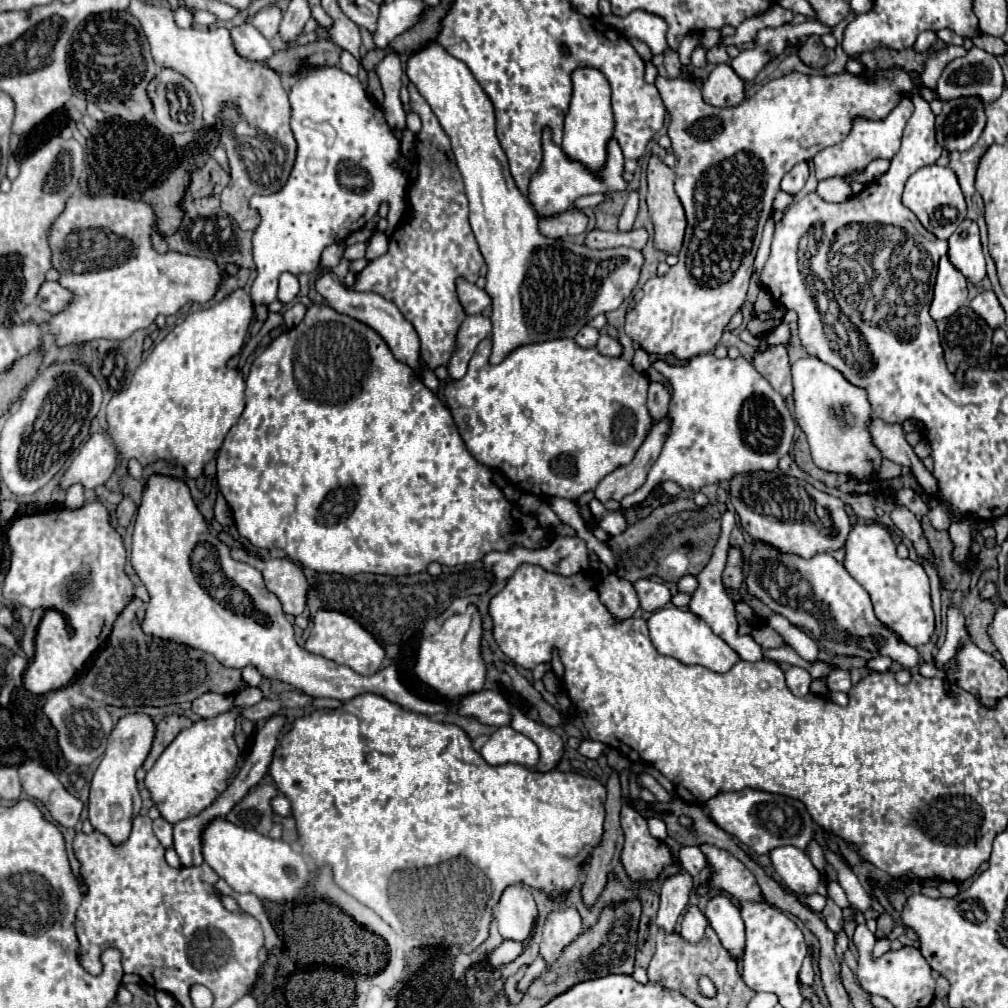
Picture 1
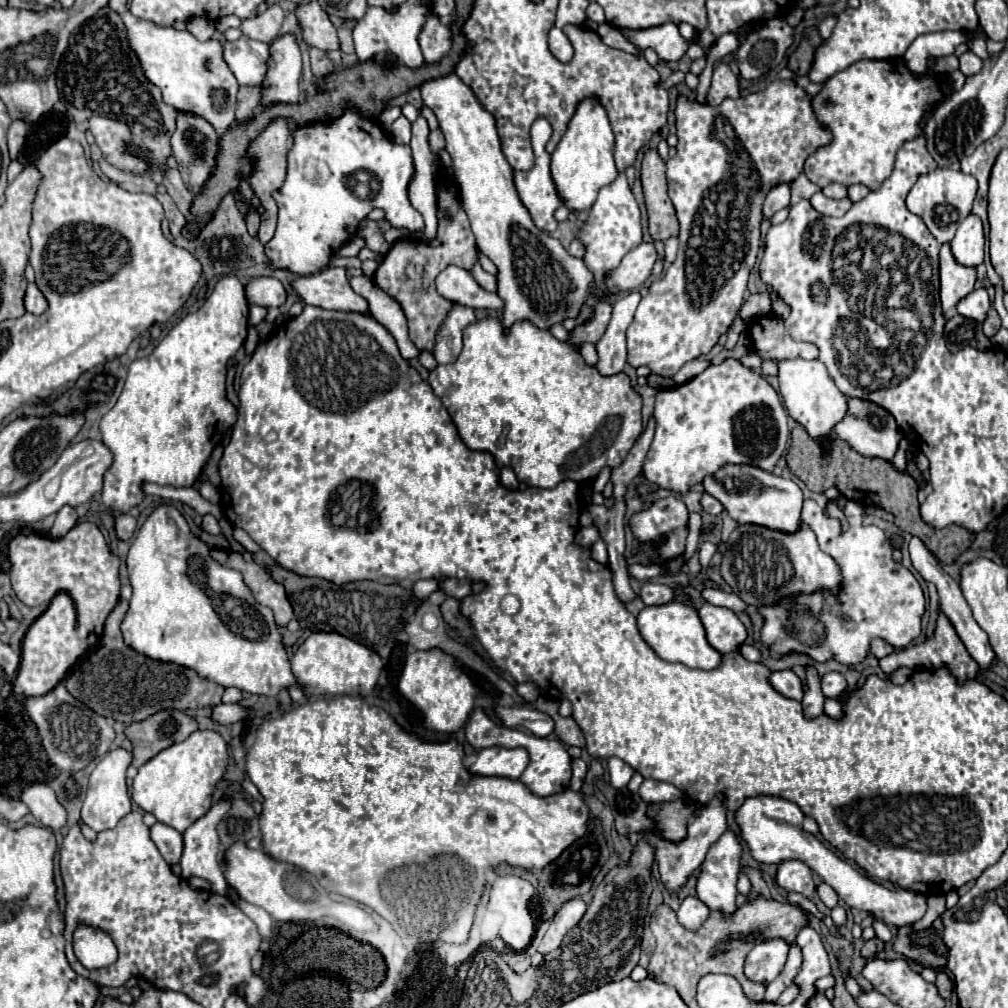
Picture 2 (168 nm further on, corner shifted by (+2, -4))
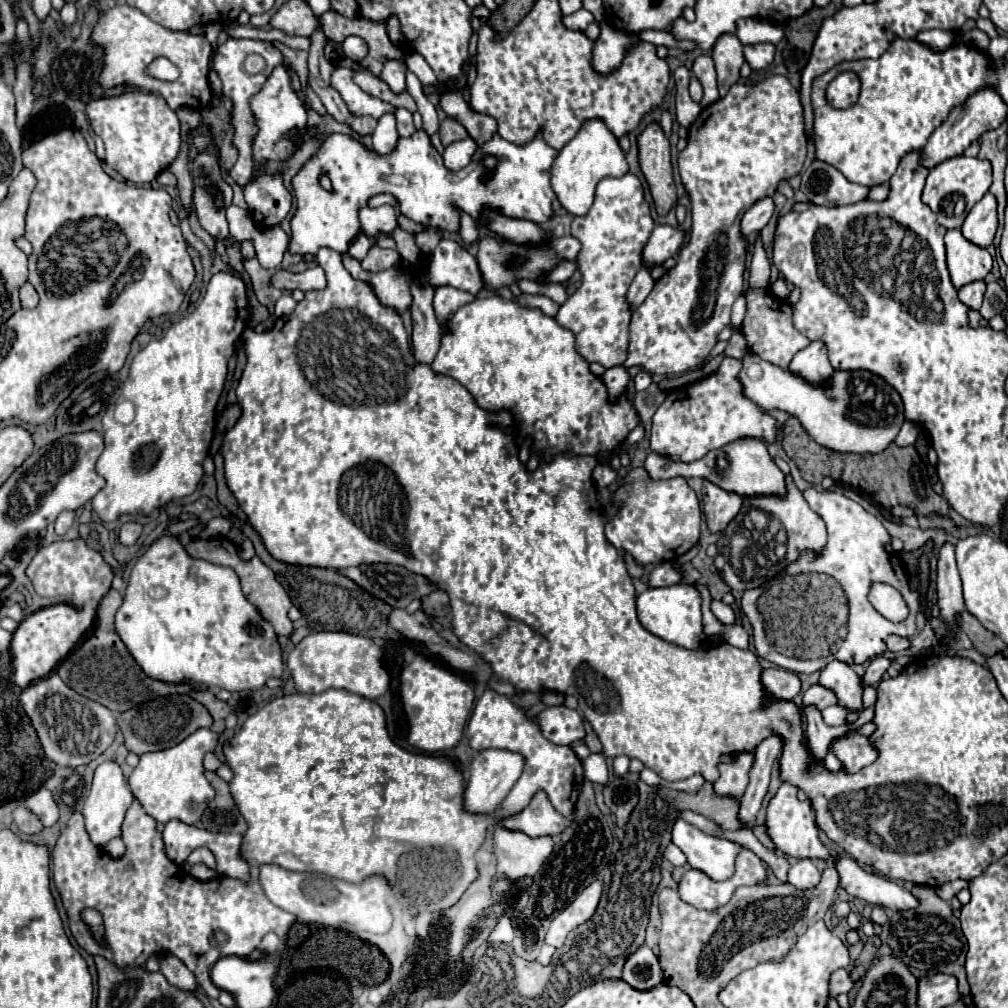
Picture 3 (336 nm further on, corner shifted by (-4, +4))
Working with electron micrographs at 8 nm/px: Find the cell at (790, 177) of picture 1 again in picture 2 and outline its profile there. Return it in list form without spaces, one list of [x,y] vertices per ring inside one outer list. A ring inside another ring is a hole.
[[[778,184],[766,196],[764,218],[772,218],[774,212],[778,212],[780,208],[786,208],[786,206],[790,206],[790,184]]]

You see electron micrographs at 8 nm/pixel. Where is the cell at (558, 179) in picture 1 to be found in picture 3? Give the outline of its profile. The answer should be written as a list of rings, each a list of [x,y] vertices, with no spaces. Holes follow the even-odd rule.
[[[424,130],[414,132],[410,138],[400,138],[396,152],[380,156],[364,148],[350,134],[332,134],[314,158],[292,178],[294,198],[298,210],[292,218],[292,238],[288,252],[316,254],[326,246],[340,254],[348,252],[350,242],[360,234],[358,210],[366,206],[368,198],[388,192],[398,204],[400,212],[424,226],[440,226],[450,234],[458,234],[460,216],[468,214],[482,226],[484,210],[496,210],[508,218],[522,218],[542,224],[552,218],[552,202],[556,194],[550,186],[550,166],[558,156],[558,150],[550,148],[542,138],[534,138],[524,146],[516,146],[494,134],[484,146],[482,156],[494,156],[496,166],[486,170],[480,160],[470,162],[466,168],[452,172],[444,166],[442,156],[432,146],[430,136]],[[326,172],[332,180],[332,192],[320,188],[318,176]]]

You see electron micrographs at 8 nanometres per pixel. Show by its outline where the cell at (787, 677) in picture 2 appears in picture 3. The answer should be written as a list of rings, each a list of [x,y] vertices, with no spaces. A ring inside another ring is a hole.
[[[766,668],[762,670],[762,686],[770,698],[776,700],[792,700],[800,694],[800,680],[794,672],[782,670],[782,668]]]

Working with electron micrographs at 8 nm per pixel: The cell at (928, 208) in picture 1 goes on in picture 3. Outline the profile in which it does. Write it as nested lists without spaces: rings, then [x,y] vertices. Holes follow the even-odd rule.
[[[956,156],[944,160],[942,164],[930,170],[922,200],[932,208],[932,212],[938,216],[938,222],[944,228],[960,228],[972,206],[988,192],[990,184],[992,184],[992,166],[988,160]]]

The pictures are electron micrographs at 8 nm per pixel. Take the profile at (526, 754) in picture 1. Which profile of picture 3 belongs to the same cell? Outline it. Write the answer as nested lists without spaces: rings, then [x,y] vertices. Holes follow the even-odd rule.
[[[482,750],[470,764],[470,776],[464,790],[464,810],[470,814],[492,814],[520,778],[522,768],[524,768],[524,758],[516,752]]]

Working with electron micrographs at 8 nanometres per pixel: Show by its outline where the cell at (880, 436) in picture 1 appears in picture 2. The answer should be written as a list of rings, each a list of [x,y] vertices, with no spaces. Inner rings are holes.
[[[848,398],[848,414],[844,416],[842,422],[836,424],[834,432],[838,438],[846,440],[854,450],[858,450],[864,456],[876,456],[882,460],[892,460],[896,450],[898,450],[898,442],[902,438],[902,432],[894,420],[894,416],[890,416],[890,412],[886,412],[884,408],[880,408],[878,404],[872,404],[868,400],[858,400],[858,398]]]

